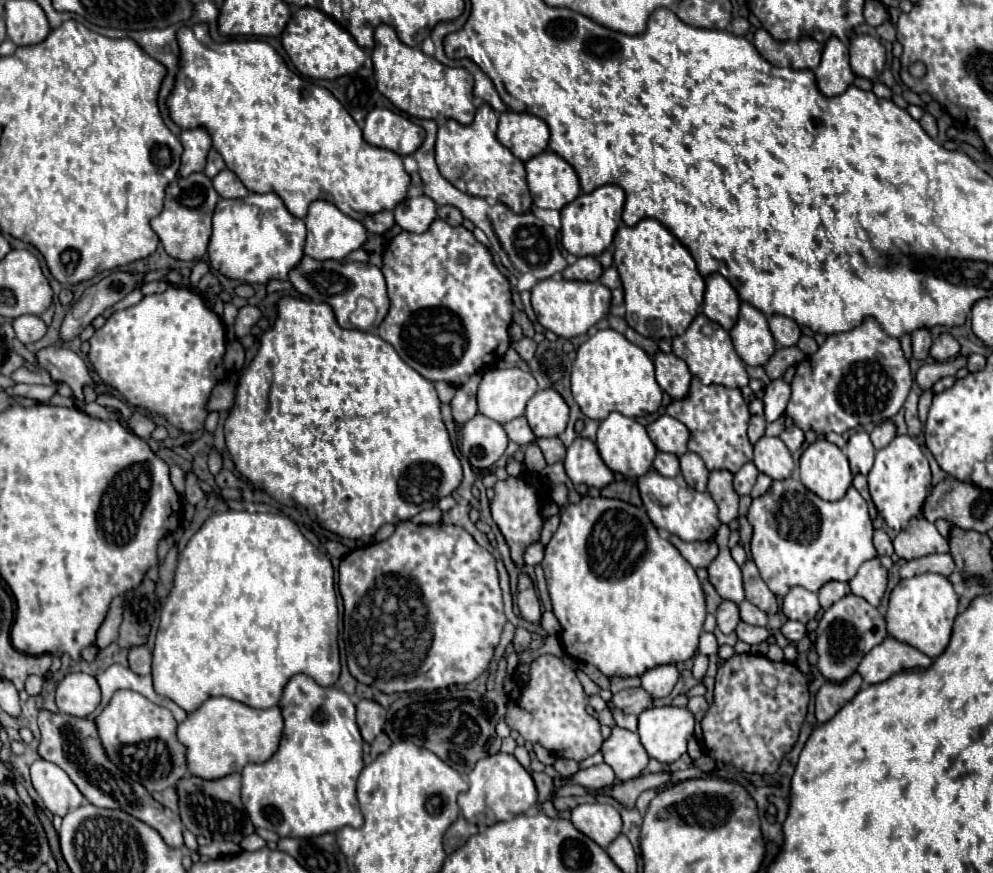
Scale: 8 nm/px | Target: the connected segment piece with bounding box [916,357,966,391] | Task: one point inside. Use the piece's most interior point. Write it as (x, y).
(927, 375)

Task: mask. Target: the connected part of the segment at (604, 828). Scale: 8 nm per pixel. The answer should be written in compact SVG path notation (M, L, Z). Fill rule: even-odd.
M608 803L578 805L572 809L572 825L600 847L608 847L608 843L612 843L622 831L620 813Z

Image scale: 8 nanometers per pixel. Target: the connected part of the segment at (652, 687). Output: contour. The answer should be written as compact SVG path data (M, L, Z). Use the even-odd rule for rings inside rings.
M660 665L660 667L646 671L640 679L642 679L644 691L648 691L652 699L664 699L672 693L678 681L678 669L676 665Z

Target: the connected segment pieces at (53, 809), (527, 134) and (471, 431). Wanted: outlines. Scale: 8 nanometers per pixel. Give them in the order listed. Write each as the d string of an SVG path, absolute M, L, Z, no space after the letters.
M38 759L30 767L30 777L36 793L44 801L44 807L52 815L64 817L82 805L84 795L58 765L46 759Z
M504 111L498 121L496 137L520 161L528 161L548 149L550 133L548 125L530 113Z
M476 415L462 427L462 449L460 453L470 461L476 471L488 471L504 455L508 445L506 431L500 423Z

